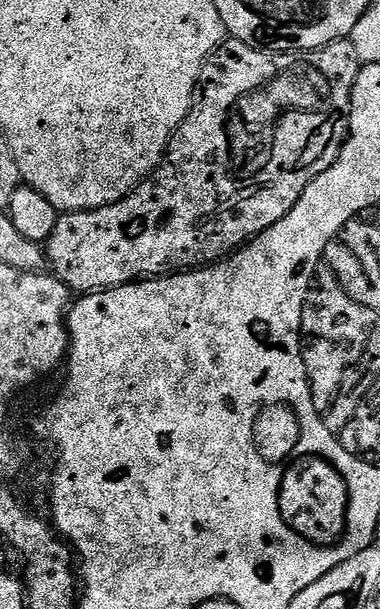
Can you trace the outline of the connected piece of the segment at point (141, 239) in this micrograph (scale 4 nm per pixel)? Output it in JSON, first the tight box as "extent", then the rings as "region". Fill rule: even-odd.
{"extent":[46,40,362,295],"region":[[[225,40],[210,57],[204,61],[200,70],[200,79],[196,81],[196,95],[192,98],[192,110],[182,120],[168,142],[168,153],[164,161],[152,171],[150,180],[145,180],[122,200],[113,206],[103,206],[97,210],[73,210],[57,217],[54,232],[46,243],[46,262],[51,273],[59,278],[69,291],[81,295],[98,290],[112,290],[116,286],[126,286],[130,282],[147,279],[149,276],[164,276],[169,272],[183,272],[189,268],[199,268],[220,261],[240,249],[249,240],[256,238],[266,228],[278,224],[294,204],[306,192],[306,188],[342,153],[342,147],[348,137],[348,117],[352,111],[352,89],[362,63],[354,44],[350,40],[331,42],[320,50],[297,50],[295,52],[273,52],[258,50],[247,46],[245,42]]]}

